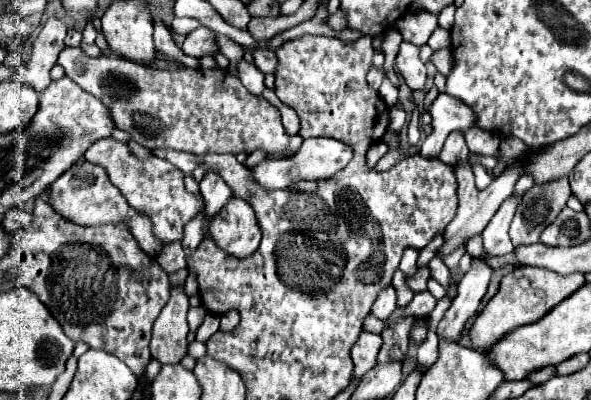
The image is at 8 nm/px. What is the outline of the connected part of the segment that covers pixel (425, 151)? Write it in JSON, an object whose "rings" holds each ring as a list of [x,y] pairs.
{"rings":[[[441,93],[435,103],[431,105],[431,117],[433,117],[433,133],[427,135],[425,143],[421,145],[419,153],[427,159],[435,159],[439,157],[441,153],[441,143],[445,141],[445,137],[451,133],[451,131],[459,131],[459,129],[471,129],[475,127],[475,113],[469,111],[469,107],[447,95],[447,93]]]}

